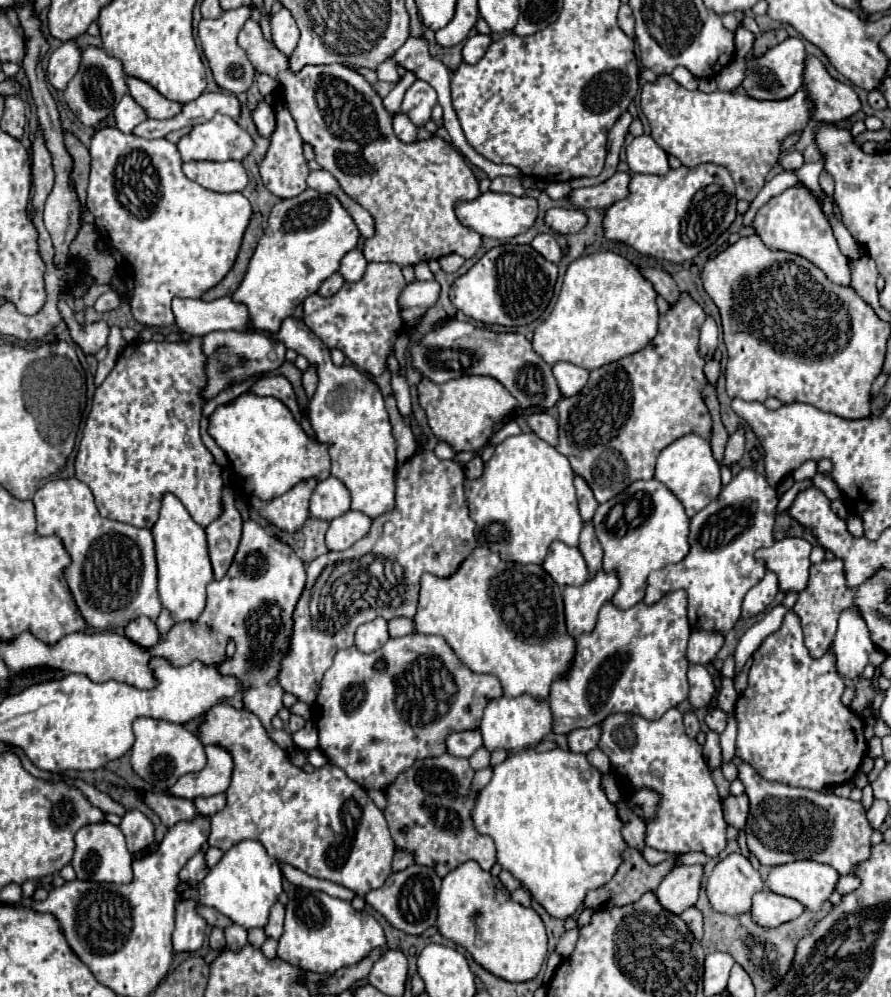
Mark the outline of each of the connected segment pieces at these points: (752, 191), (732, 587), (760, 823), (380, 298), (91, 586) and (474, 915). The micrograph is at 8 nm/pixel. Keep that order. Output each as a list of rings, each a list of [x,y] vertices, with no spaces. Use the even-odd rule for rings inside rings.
[[[660,75],[654,83],[644,83],[640,107],[652,131],[652,139],[686,167],[702,163],[724,165],[736,183],[736,197],[752,201],[764,187],[766,175],[778,163],[780,143],[786,135],[800,131],[810,121],[812,105],[804,89],[798,89],[782,103],[756,101],[744,93],[702,93],[688,91],[670,75]]]
[[[752,467],[742,469],[732,481],[720,491],[720,495],[704,507],[696,517],[690,521],[690,553],[676,565],[664,567],[660,571],[652,571],[648,575],[648,589],[646,589],[646,603],[656,603],[662,595],[684,589],[688,593],[688,619],[692,629],[706,629],[706,631],[722,631],[726,635],[734,623],[740,619],[740,607],[744,595],[764,577],[766,563],[758,563],[754,557],[756,549],[770,547],[774,543],[774,519],[776,519],[778,495],[776,489],[770,487],[764,475],[756,473]]]
[[[738,759],[732,761],[738,765],[738,779],[744,783],[746,795],[750,797],[750,815],[746,823],[748,849],[762,865],[774,867],[798,859],[812,859],[834,867],[840,875],[848,875],[854,865],[870,857],[870,835],[874,829],[860,801],[766,781],[748,763],[738,763]]]
[[[368,263],[364,277],[354,283],[344,283],[336,295],[310,295],[304,301],[304,323],[328,349],[338,347],[358,369],[380,375],[386,369],[386,359],[396,337],[406,329],[398,315],[398,295],[402,287],[406,287],[406,279],[396,263]]]
[[[74,477],[48,481],[44,487],[36,491],[32,503],[36,509],[36,533],[42,537],[56,535],[72,559],[70,565],[64,569],[64,579],[88,627],[118,629],[126,627],[130,621],[142,615],[146,615],[152,621],[160,615],[162,605],[158,603],[158,591],[156,591],[156,557],[154,557],[154,539],[150,529],[138,529],[134,525],[100,517],[90,487]]]
[[[466,861],[442,879],[438,895],[438,931],[472,953],[476,963],[510,981],[530,981],[538,975],[548,939],[540,915],[532,907],[514,903],[496,877],[482,871],[478,863]]]

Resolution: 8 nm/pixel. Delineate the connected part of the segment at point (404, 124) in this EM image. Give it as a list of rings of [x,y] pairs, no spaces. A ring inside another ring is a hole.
[[[396,113],[392,125],[394,125],[394,135],[396,135],[402,143],[412,143],[412,141],[416,141],[416,127],[414,127],[414,123],[412,123],[404,113]]]

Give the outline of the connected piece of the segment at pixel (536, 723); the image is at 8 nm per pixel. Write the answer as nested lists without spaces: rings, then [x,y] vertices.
[[[520,695],[514,699],[508,697],[490,699],[484,709],[480,733],[484,739],[484,747],[488,751],[496,749],[522,751],[526,747],[538,745],[548,733],[552,733],[552,713],[546,701],[536,701],[532,695]]]

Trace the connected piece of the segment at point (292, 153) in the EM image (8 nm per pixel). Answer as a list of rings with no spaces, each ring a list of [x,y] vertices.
[[[278,93],[278,99],[274,103],[274,111],[276,111],[276,131],[274,135],[270,137],[270,149],[260,165],[260,175],[262,175],[262,181],[264,185],[268,187],[268,191],[272,191],[274,195],[282,197],[282,199],[288,199],[288,197],[296,197],[300,195],[302,191],[306,191],[306,177],[310,173],[308,165],[306,165],[306,159],[302,155],[302,139],[298,135],[298,129],[296,129],[296,123],[290,115],[290,111],[286,109],[286,103],[282,101],[282,93]]]

